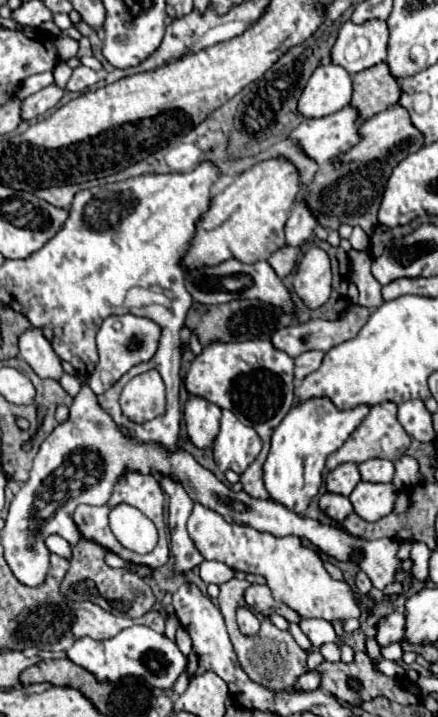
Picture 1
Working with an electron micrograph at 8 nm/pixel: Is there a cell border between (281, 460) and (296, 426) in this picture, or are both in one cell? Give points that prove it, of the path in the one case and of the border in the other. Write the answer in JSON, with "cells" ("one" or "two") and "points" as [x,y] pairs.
{"cells":"one","points":[[290,443]]}

